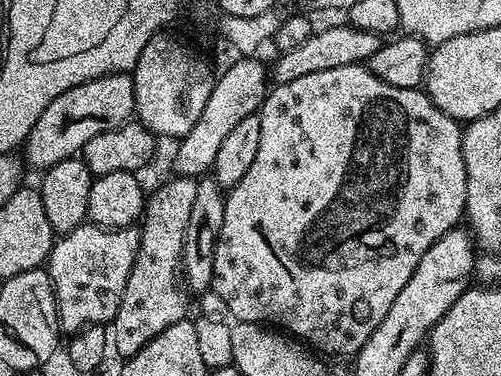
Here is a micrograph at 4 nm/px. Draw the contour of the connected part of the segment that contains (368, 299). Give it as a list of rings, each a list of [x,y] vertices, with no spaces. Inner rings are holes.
[[[363,63],[332,67],[330,71],[313,71],[313,75],[293,79],[293,83],[275,85],[263,100],[258,115],[261,119],[261,140],[257,156],[253,158],[245,179],[230,186],[226,194],[225,219],[221,223],[221,235],[213,255],[213,293],[223,300],[224,307],[232,313],[235,321],[266,323],[294,335],[320,354],[336,353],[339,357],[350,358],[359,352],[369,335],[377,331],[381,319],[389,315],[393,299],[401,295],[401,287],[405,287],[405,283],[409,283],[409,275],[417,271],[421,255],[425,255],[425,251],[429,251],[441,235],[464,220],[467,176],[461,151],[463,129],[460,122],[445,115],[441,107],[433,104],[422,88],[389,87],[389,83],[373,75],[373,71]]]

